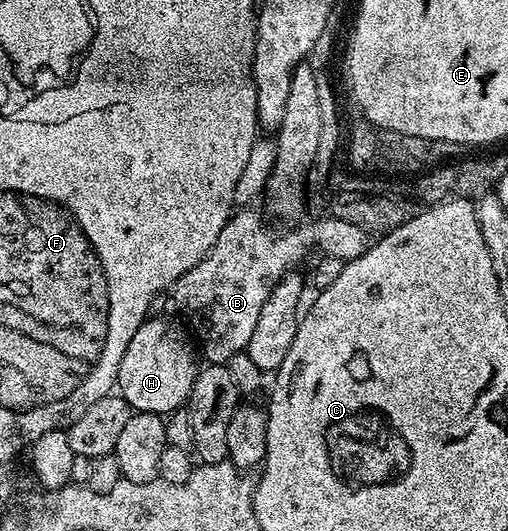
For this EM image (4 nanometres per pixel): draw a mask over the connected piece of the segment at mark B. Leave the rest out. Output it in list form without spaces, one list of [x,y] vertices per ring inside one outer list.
[[[236,211],[227,221],[225,230],[221,230],[217,242],[213,242],[206,258],[173,286],[174,307],[176,304],[183,311],[182,319],[193,333],[202,359],[207,364],[227,364],[238,352],[247,351],[261,306],[265,306],[265,298],[269,298],[273,286],[281,282],[285,273],[300,267],[299,259],[310,248],[346,262],[361,258],[361,254],[368,252],[373,243],[368,229],[354,219],[340,220],[338,216],[328,214],[324,220],[300,223],[295,226],[300,228],[278,236],[273,229],[267,228],[266,219],[253,211]]]

